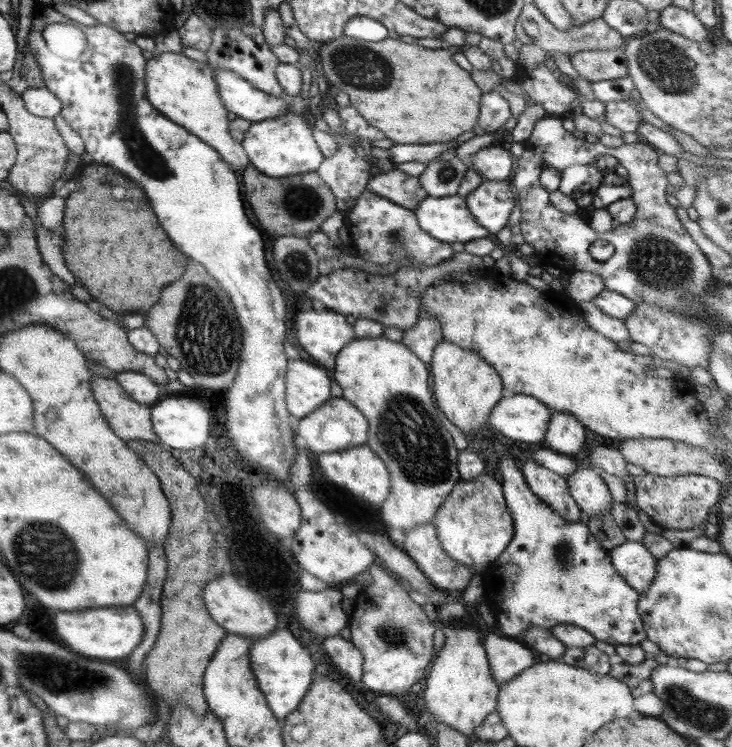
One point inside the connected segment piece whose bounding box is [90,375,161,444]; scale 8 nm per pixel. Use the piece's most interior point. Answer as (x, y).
(129, 420)

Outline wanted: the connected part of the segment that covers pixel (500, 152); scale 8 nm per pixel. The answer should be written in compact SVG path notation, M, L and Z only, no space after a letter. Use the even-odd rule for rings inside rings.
M498 144L481 148L471 157L470 167L479 173L483 180L510 180L515 161L512 154L502 149Z

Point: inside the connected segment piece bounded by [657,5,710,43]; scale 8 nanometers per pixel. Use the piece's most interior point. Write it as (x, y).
(683, 22)

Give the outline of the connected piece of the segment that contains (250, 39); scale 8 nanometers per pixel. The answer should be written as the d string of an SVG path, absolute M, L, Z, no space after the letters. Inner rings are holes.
M239 24L235 28L227 28L227 26L215 27L211 31L211 45L205 51L205 56L207 64L211 68L231 69L235 74L241 76L245 82L263 93L273 96L282 96L284 94L274 76L274 68L280 62L271 53L268 45L265 44L262 29L253 26L253 24L252 26L251 24Z

